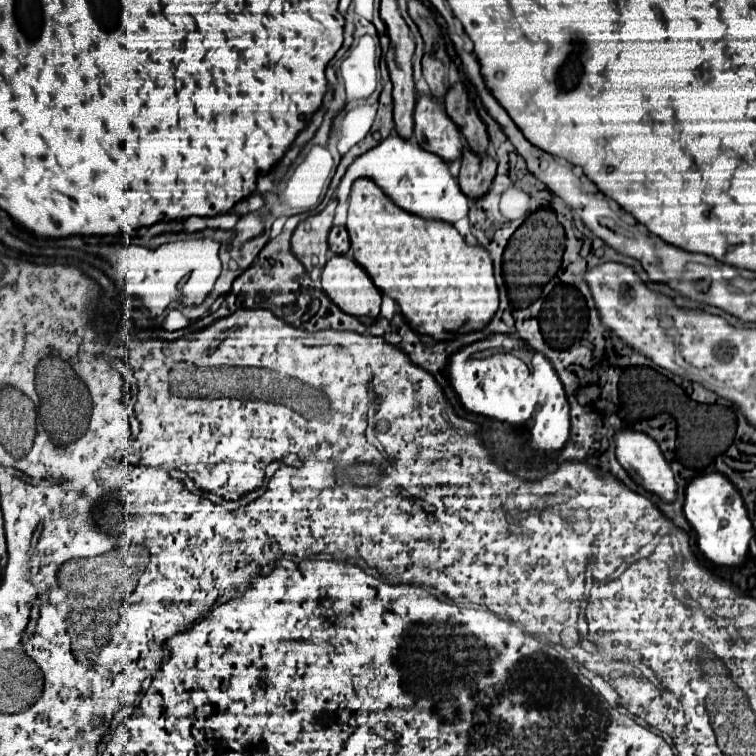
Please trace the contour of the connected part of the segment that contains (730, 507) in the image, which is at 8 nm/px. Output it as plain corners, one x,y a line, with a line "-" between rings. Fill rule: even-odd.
703,472
691,478
685,488
685,516
697,532
699,550
705,558
717,566
737,566
745,560
749,550
751,520
747,516
745,502
733,482
719,472
-
731,498
731,502
727,502

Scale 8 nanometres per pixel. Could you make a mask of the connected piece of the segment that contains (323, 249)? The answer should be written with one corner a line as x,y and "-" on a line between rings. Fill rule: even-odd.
333,198
319,214
313,214
299,222
299,226
293,232
291,238
291,250
293,254
303,262
307,270
311,270
315,264
325,266
329,258
329,244
327,236
333,226
333,214
335,214
337,200

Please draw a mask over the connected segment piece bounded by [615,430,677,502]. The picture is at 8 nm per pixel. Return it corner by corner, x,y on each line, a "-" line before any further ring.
619,430
619,434
615,434
615,454
617,454
619,464
633,476
633,480
637,484
641,484
649,492
659,494
665,502
675,500
677,484
673,478
673,470
667,464
667,460
663,458
659,444
653,438
647,438
647,434
637,432
637,430

